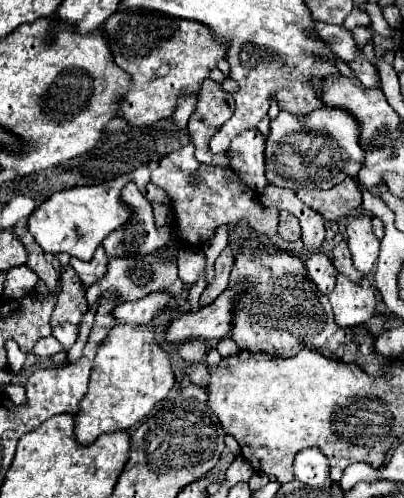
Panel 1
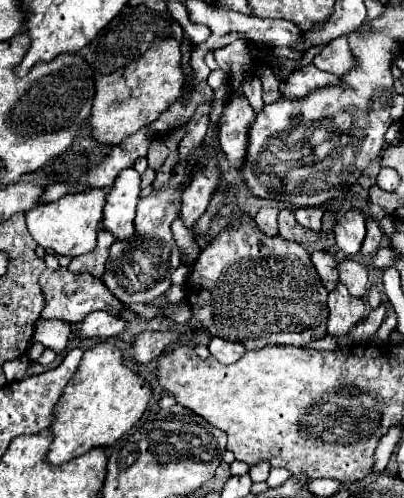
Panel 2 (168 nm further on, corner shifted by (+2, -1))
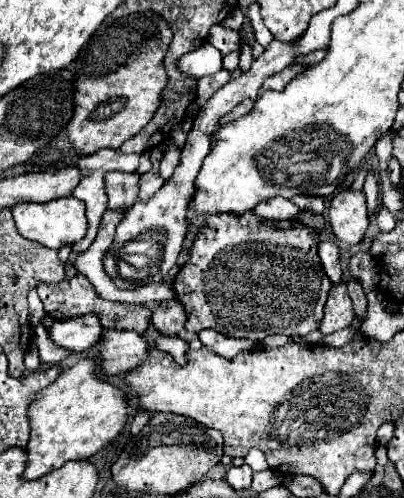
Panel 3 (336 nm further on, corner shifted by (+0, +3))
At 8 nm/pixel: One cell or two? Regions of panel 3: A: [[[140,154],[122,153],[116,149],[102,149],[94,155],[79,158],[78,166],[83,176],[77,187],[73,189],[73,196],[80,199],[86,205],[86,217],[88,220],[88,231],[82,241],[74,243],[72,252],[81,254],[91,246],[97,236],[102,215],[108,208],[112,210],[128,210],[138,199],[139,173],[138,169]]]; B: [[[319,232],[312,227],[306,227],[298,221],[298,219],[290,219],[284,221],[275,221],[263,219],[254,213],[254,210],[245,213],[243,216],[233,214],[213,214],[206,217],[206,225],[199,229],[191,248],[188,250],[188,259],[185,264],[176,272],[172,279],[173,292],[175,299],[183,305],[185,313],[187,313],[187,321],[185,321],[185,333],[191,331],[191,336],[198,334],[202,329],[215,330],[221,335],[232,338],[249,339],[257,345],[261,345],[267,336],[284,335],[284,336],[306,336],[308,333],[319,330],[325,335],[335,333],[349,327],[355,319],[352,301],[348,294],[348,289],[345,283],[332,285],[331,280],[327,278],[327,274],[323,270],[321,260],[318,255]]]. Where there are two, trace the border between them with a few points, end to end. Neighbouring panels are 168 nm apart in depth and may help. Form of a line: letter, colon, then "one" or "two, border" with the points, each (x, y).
A: two, border (135, 172), (110, 170), (105, 175), (103, 181), (108, 207)
B: two, border (332, 285), (324, 302), (323, 315), (318, 323), (318, 329)

